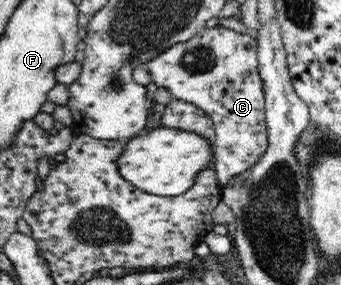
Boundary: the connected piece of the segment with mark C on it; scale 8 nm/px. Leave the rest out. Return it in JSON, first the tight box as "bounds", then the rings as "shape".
{"bounds":[147,25,268,187],"shape":[[[222,25],[201,28],[189,41],[176,43],[159,57],[147,63],[153,83],[165,87],[175,99],[187,101],[201,108],[213,120],[215,139],[212,143],[211,166],[217,174],[217,186],[225,187],[237,174],[249,169],[265,153],[268,145],[265,125],[265,92],[257,60],[257,40],[247,34]]]}

